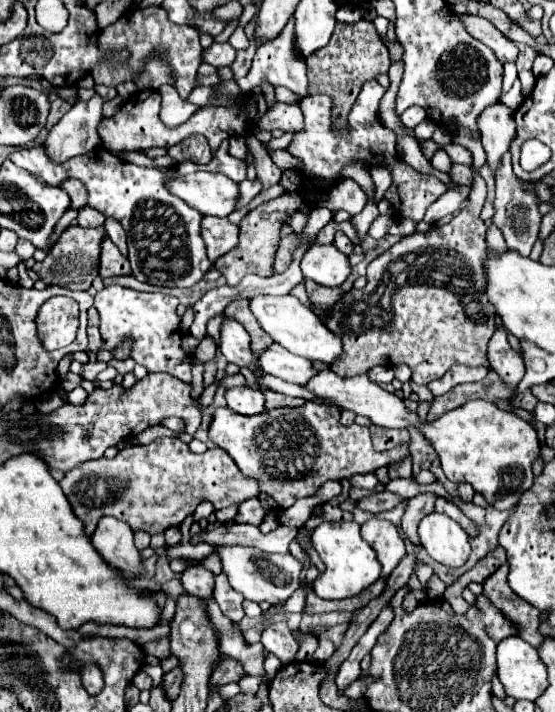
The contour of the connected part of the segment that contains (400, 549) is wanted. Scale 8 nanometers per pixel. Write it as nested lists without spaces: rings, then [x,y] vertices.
[[[376,516],[366,520],[362,524],[362,538],[378,554],[378,562],[382,564],[382,576],[388,576],[406,554],[404,540],[400,538],[398,528],[388,520],[380,520]]]

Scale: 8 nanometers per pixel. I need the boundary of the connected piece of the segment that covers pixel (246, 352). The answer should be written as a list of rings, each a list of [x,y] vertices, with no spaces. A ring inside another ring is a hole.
[[[224,318],[222,332],[220,332],[220,352],[226,356],[228,362],[248,368],[252,374],[260,374],[262,366],[256,362],[250,350],[250,336],[242,324],[232,318]]]

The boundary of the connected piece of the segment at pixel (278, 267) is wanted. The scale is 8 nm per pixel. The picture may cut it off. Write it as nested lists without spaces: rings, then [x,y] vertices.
[[[290,234],[290,236],[282,238],[282,242],[276,250],[276,258],[274,258],[274,272],[284,272],[286,266],[290,264],[290,254],[294,250],[294,242],[298,242],[296,234]]]

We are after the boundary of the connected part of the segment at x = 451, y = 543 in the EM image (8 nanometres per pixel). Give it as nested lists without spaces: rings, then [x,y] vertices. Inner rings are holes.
[[[432,512],[418,526],[422,546],[436,562],[448,568],[460,568],[470,556],[468,534],[446,514]]]

